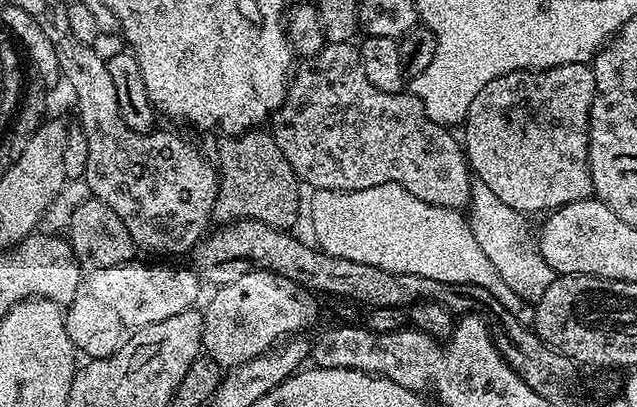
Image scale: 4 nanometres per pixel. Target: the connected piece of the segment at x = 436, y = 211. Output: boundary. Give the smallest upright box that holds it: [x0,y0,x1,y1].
[311,182,534,324]

